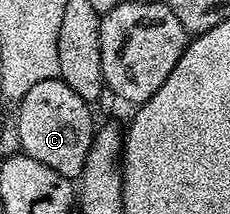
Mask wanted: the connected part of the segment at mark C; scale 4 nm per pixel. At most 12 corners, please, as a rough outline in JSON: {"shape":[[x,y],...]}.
{"shape":[[60,77],[19,99],[21,150],[80,179],[95,121]]}

